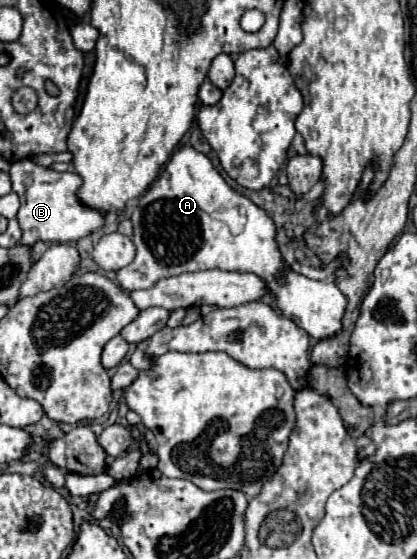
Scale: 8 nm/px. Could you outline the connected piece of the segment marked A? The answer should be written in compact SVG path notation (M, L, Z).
M183 146L173 152L171 160L167 162L165 172L159 176L159 180L147 190L131 210L131 222L133 222L133 240L137 248L137 256L133 264L117 270L117 284L125 292L143 290L155 286L161 278L185 274L185 272L199 272L199 270L231 270L231 272L251 272L265 280L267 292L275 298L275 306L283 316L293 320L297 326L313 336L315 340L321 340L325 336L337 334L341 330L341 320L345 314L347 300L337 288L335 280L311 280L297 272L293 272L285 260L281 258L279 246L277 246L277 228L273 220L255 206L247 196L235 192L221 174L213 168L211 160L205 154L199 154L191 146Z

